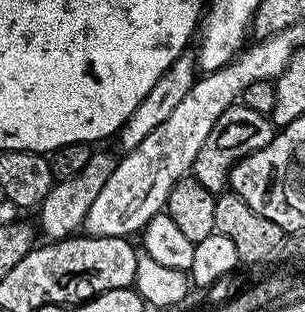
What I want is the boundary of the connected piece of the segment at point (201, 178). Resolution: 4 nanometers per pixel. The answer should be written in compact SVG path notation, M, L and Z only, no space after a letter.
M244 102L232 104L223 114L219 114L215 126L211 126L211 134L207 134L207 142L199 150L191 169L191 175L214 194L226 191L229 182L229 171L247 154L267 146L275 135L275 125L266 113L251 110Z

